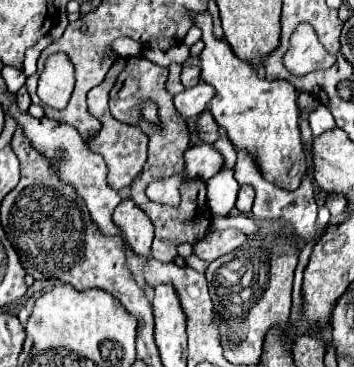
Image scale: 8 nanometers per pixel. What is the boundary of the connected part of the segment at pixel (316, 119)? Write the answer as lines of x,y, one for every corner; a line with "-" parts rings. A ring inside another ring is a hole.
319,106
315,112
311,112
309,124
311,124
313,136
321,136
323,132
335,128
335,118
333,118
333,114
325,106

